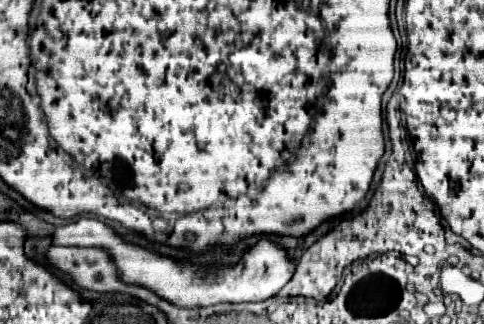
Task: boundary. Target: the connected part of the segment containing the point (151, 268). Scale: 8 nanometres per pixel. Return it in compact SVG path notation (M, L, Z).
M80 218L78 222L72 222L68 226L58 228L52 234L52 244L60 246L100 246L110 254L110 262L114 262L116 274L122 282L130 282L136 286L142 286L150 292L154 292L158 298L178 306L178 308L206 308L220 302L260 302L268 300L270 296L278 294L282 286L292 278L294 264L286 258L282 248L278 248L268 238L262 238L240 264L224 270L218 274L200 274L198 268L188 264L178 264L168 258L160 258L154 252L128 244L120 236L114 234L112 228L108 228L104 222L94 218Z

